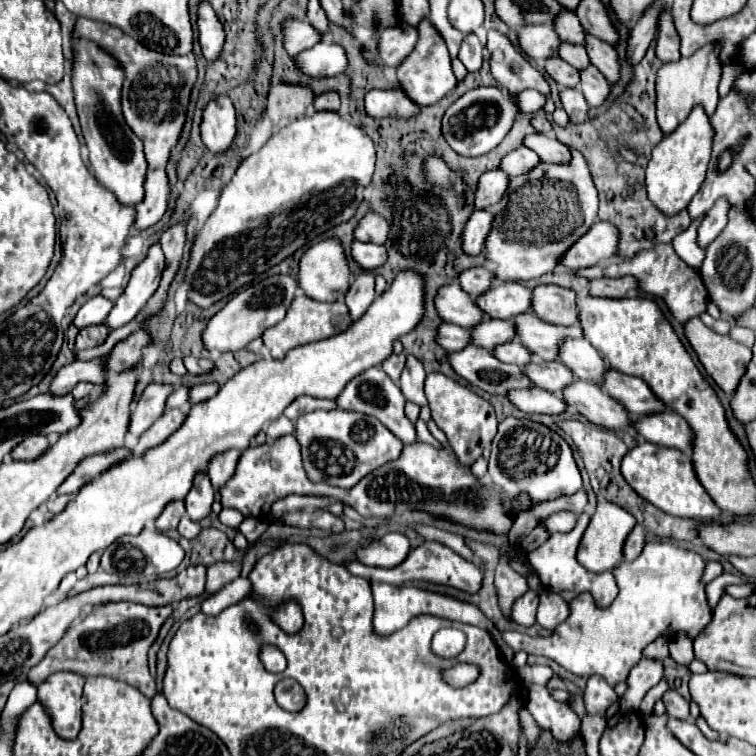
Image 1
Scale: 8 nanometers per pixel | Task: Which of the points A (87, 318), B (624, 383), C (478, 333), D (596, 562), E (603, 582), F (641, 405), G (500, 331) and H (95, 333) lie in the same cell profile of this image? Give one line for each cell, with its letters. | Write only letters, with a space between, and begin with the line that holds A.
A
B F
C G
D
E
H

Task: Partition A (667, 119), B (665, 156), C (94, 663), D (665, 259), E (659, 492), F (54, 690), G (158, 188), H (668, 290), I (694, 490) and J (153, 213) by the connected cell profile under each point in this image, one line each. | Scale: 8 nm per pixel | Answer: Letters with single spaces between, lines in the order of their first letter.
A
B
C
D H
E I
F
G J

